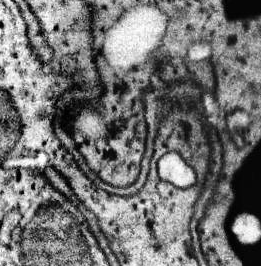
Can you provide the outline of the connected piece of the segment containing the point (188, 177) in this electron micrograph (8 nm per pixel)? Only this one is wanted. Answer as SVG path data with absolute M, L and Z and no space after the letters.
M176 152L162 156L162 160L158 162L158 176L178 188L190 188L196 184L196 172Z

